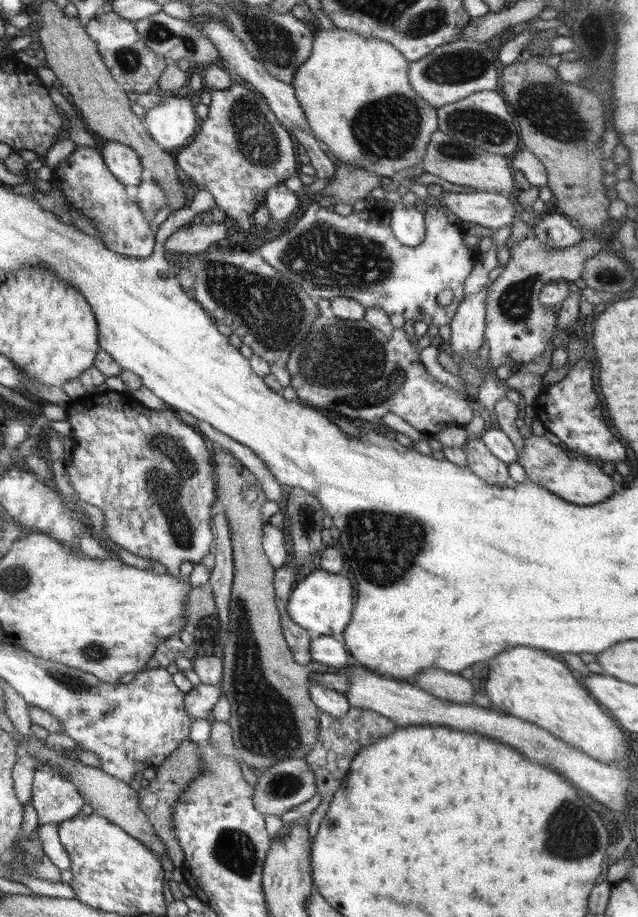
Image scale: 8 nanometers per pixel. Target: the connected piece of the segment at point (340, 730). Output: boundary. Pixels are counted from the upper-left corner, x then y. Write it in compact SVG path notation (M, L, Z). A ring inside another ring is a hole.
M362 708L350 709L347 716L342 719L336 719L324 712L321 712L319 720L319 736L317 742L314 744L313 750L309 752L304 758L306 762L311 764L317 776L317 794L320 795L321 804L311 812L308 818L309 838L312 840L314 835L318 832L320 823L324 815L329 809L329 804L333 800L333 794L340 788L342 780L346 778L350 764L354 760L354 756L362 750L364 746L376 742L382 736L388 736L394 732L396 723L388 718L372 711Z

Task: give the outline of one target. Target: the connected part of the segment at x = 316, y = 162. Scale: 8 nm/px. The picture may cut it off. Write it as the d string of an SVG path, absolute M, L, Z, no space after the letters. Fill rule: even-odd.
M294 128L291 134L306 149L308 157L310 157L310 164L316 169L316 179L331 181L336 174L337 164L335 160L331 159L324 145L313 134L302 130L302 128Z

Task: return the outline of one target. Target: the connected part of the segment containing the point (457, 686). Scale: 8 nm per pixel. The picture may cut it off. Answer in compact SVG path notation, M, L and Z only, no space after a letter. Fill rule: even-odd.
M430 668L430 672L423 670L421 674L415 676L413 684L440 700L458 704L470 704L476 694L474 686L466 678L438 668Z

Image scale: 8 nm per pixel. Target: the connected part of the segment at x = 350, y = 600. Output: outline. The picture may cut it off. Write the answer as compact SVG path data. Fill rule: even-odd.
M316 568L309 576L306 576L302 582L298 582L298 586L296 586L292 594L290 594L286 609L288 609L288 617L290 617L294 623L305 628L310 633L310 637L318 637L321 635L336 636L336 638L340 640L340 638L342 638L342 632L345 631L345 628L353 618L353 608L355 606L356 590L354 581L349 574L334 574Z

